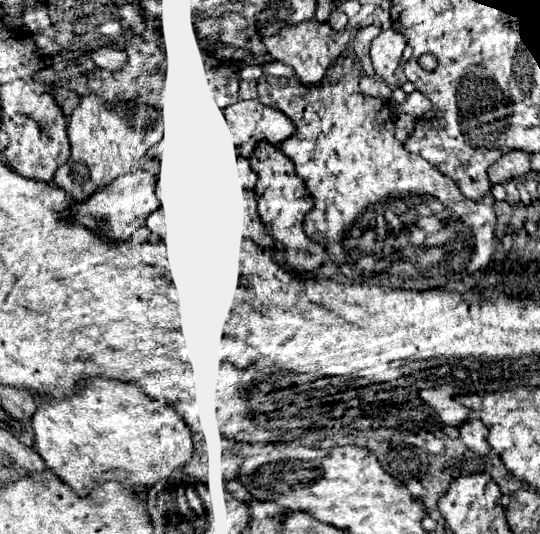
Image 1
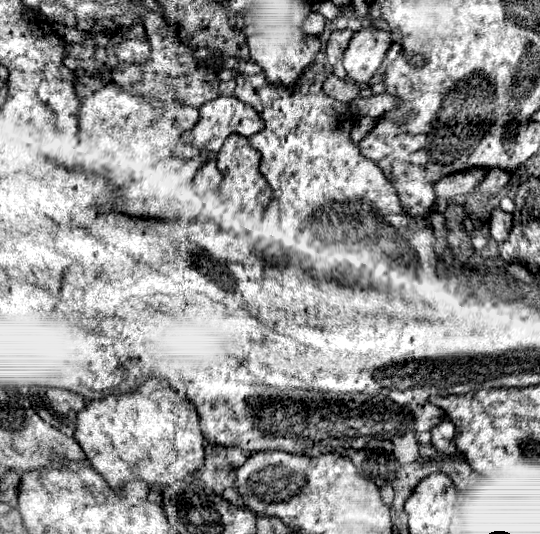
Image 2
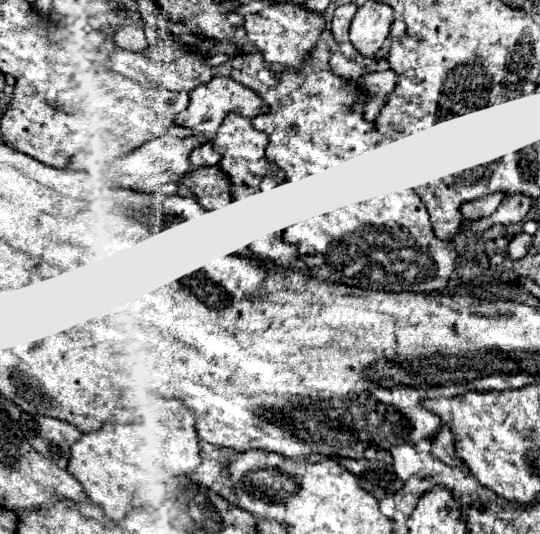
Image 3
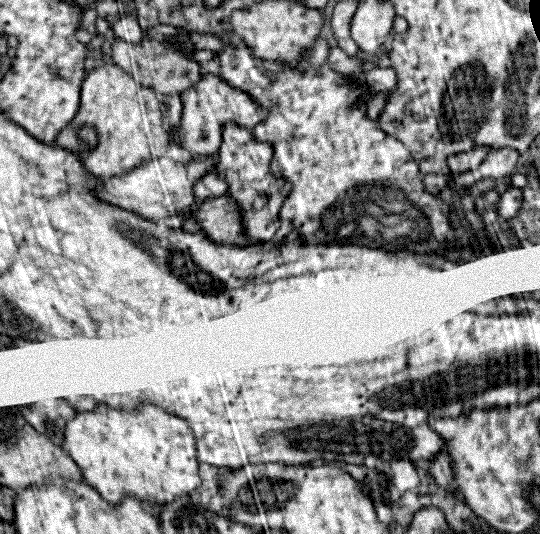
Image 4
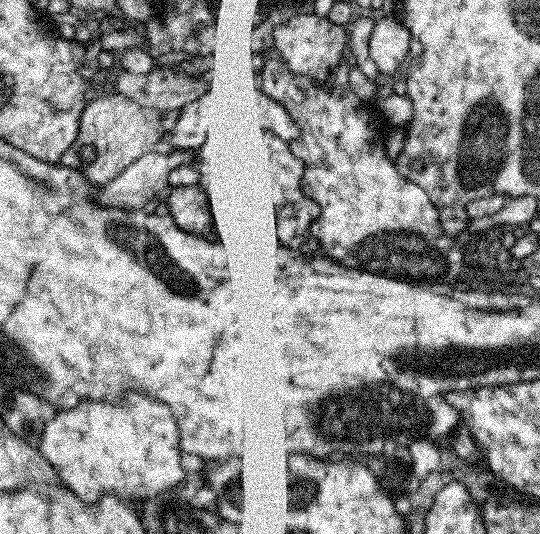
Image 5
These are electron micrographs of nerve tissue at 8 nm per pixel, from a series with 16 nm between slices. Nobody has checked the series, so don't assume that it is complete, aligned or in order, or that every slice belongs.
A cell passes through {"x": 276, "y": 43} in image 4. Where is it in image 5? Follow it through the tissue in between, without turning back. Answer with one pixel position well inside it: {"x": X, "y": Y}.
{"x": 311, "y": 45}

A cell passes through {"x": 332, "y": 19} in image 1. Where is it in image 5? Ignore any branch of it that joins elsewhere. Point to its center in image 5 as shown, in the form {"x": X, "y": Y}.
{"x": 341, "y": 12}

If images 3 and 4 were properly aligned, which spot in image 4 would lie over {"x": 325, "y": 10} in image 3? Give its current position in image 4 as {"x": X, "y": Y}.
{"x": 324, "y": 5}

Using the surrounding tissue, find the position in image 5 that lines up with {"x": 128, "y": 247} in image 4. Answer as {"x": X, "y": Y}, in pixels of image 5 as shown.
{"x": 117, "y": 250}

